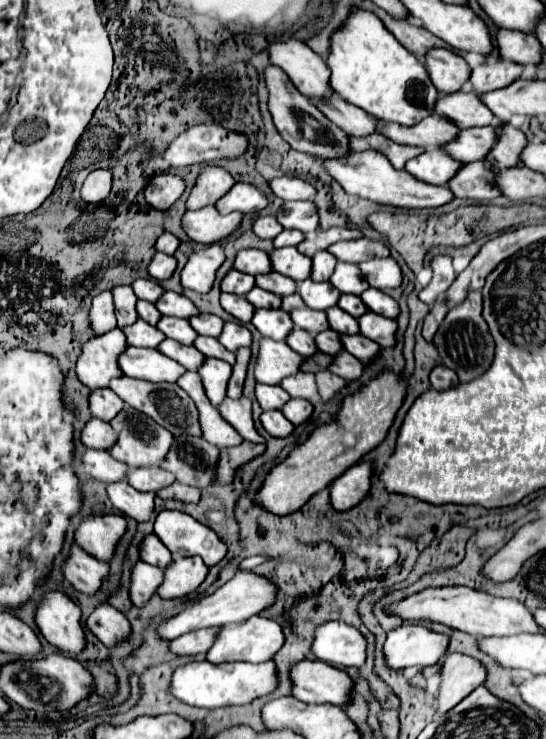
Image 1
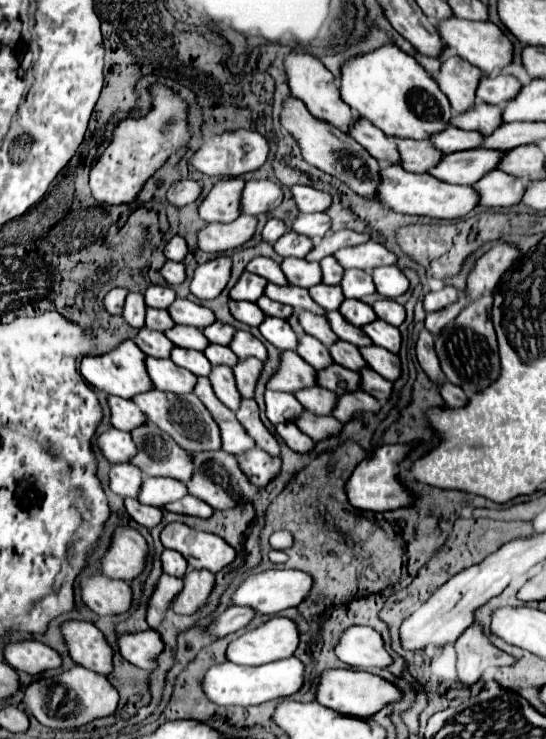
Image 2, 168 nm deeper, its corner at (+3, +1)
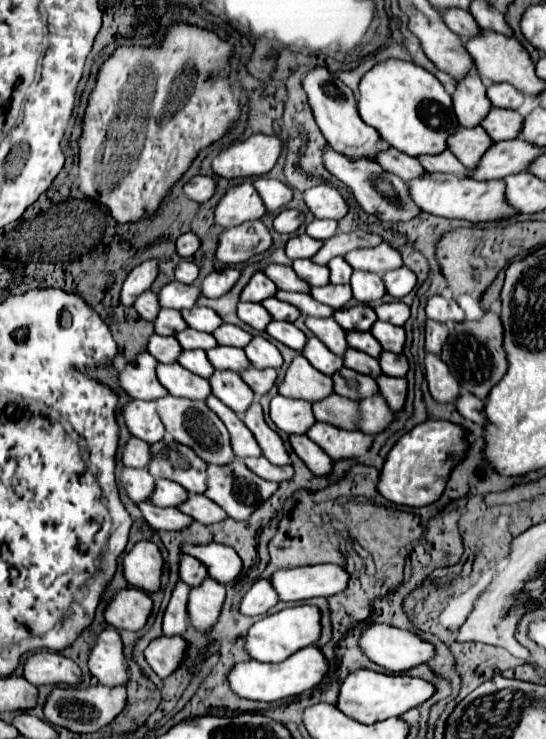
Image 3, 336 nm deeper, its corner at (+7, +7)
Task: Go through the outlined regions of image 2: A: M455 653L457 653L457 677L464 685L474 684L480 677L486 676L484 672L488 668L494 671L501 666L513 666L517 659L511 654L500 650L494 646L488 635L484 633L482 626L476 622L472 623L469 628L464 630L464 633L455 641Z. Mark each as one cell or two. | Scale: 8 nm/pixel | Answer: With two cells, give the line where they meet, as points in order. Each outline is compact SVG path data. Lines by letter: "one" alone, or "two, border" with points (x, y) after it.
A: one

